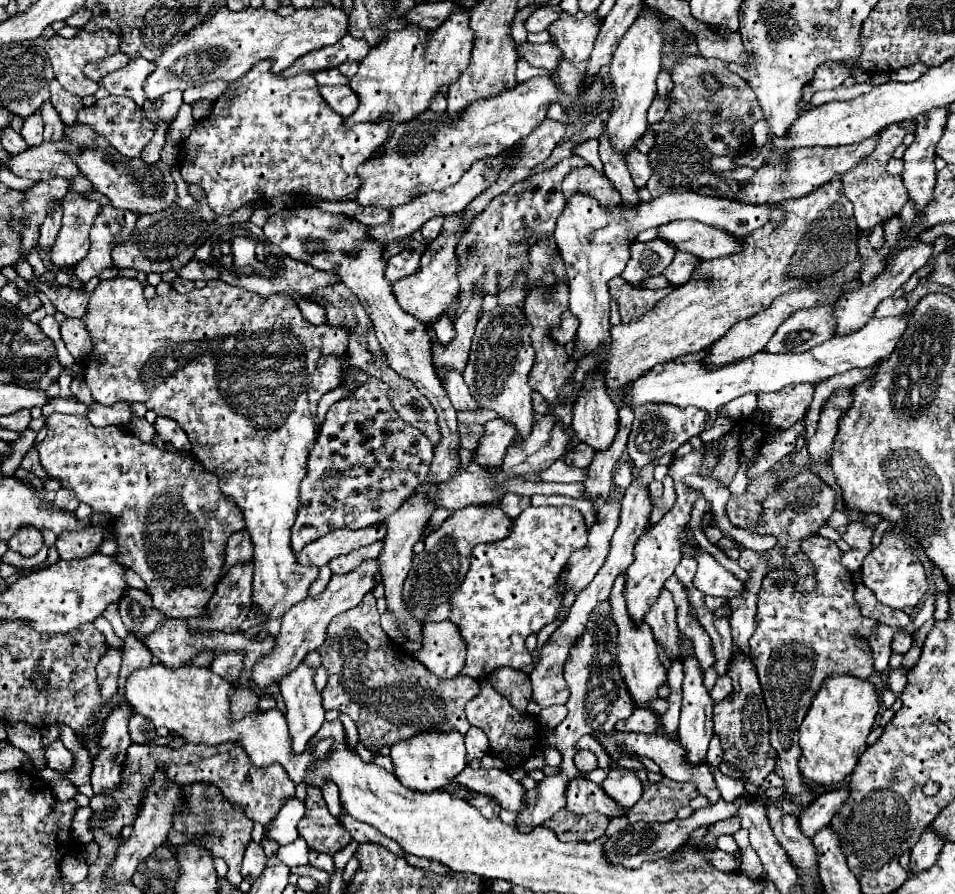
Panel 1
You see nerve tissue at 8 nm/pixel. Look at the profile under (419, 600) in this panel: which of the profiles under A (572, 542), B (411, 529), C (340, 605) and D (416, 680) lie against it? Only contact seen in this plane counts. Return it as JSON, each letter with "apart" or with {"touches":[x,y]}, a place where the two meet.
{"A":{"touches":[471,555]},"B":{"touches":[402,595]},"C":"apart","D":"apart"}

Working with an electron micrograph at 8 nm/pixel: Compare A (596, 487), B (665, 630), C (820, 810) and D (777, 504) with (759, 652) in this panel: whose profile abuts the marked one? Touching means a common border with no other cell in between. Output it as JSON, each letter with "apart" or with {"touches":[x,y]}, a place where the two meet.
{"A":"apart","B":"apart","C":{"touches":[805,808]},"D":{"touches":[794,573]}}

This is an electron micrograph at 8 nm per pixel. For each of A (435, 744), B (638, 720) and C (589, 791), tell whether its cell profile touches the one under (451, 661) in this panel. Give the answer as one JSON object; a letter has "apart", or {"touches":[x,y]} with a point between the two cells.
{"A":"apart","B":"apart","C":"apart"}

